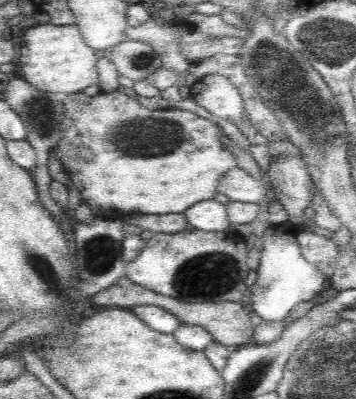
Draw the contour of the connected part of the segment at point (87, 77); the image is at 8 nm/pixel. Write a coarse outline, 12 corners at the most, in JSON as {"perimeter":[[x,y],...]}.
{"perimeter":[[75,24],[20,41],[20,75],[56,96],[97,85],[96,50]]}

